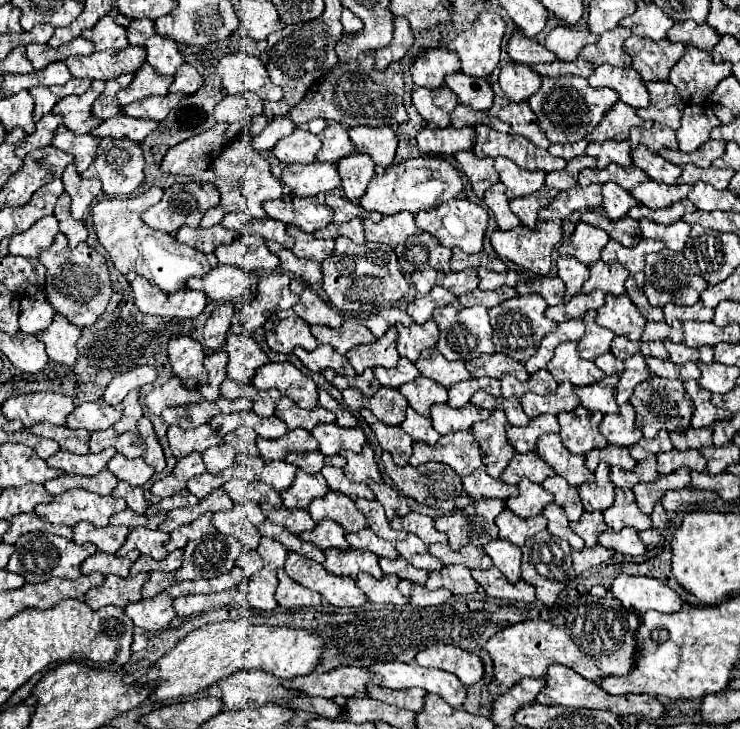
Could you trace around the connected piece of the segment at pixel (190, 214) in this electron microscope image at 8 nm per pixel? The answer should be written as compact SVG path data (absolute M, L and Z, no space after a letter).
M186 182L164 190L164 198L142 212L142 220L166 234L178 232L180 226L196 228L208 208L220 204L220 192L212 184Z

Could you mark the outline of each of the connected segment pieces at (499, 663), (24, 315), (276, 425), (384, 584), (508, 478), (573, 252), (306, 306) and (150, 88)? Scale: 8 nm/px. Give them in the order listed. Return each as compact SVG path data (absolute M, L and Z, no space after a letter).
M584 594L584 596L576 596L570 598L566 602L566 606L562 608L562 612L554 618L554 620L526 620L526 622L518 622L512 624L500 632L496 632L496 636L492 636L484 648L488 650L492 662L494 662L494 680L488 684L490 694L494 696L502 696L506 694L516 682L520 682L522 678L544 678L546 670L550 664L564 664L572 670L576 670L578 674L582 674L586 680L592 680L596 684L600 684L600 680L604 680L606 676L620 676L620 674L628 674L634 666L636 666L636 630L640 626L640 618L626 610L620 600L616 600L612 594L598 598L592 594Z
M36 292L30 298L22 298L20 302L20 330L26 334L36 334L48 324L52 324L52 316L56 310L48 304L44 292Z
M252 414L252 428L256 430L258 436L268 438L268 440L276 440L276 438L280 438L280 436L284 436L288 432L286 424L276 416L258 418L256 414Z
M360 574L356 578L356 586L366 594L368 600L378 602L378 604L406 604L408 600L398 592L398 576L384 576L380 580Z
M528 452L528 454L514 454L500 478L506 484L518 484L522 478L542 484L552 474L554 470L550 464L546 464L536 452Z
M580 222L572 236L562 242L558 252L560 256L574 256L582 264L592 264L600 260L600 250L606 246L608 240L610 240L608 234L602 232L600 228Z
M292 280L290 284L290 290L294 294L298 294L298 302L294 304L294 312L306 320L310 326L314 324L322 324L322 326L328 326L328 328L340 328L342 324L342 314L328 306L318 294L314 294L306 284L302 282L296 282Z
M144 64L134 74L134 80L130 82L130 86L122 88L116 98L118 98L120 106L124 108L124 106L128 106L136 100L148 98L148 96L164 96L164 94L168 94L172 80L174 80L174 76L160 76L160 74L152 72L150 64Z

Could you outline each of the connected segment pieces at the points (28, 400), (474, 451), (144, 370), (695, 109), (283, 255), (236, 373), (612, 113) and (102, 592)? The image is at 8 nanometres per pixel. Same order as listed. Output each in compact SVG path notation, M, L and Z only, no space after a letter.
M56 392L18 394L2 404L2 414L8 420L20 420L24 428L30 428L36 422L50 422L60 426L66 422L66 416L72 410L72 398Z
M450 432L442 436L440 442L434 446L414 442L412 444L412 456L410 456L410 466L420 466L426 462L442 462L452 466L456 474L468 476L476 468L482 466L478 442L474 440L472 432Z
M138 366L130 372L122 372L118 376L114 376L114 380L108 384L102 400L110 406L116 406L124 400L124 396L130 392L130 390L138 390L142 388L144 384L152 384L156 380L156 370L152 366Z
M708 104L688 106L682 116L682 126L680 130L676 130L680 150L682 152L698 150L710 138L710 130L716 126L720 126L720 120L712 114L712 108Z
M282 248L282 250L278 252L278 258L280 258L284 270L294 272L294 274L300 276L306 284L316 284L316 282L322 280L322 270L320 270L320 264L318 264L318 262L296 258L296 256L294 256L290 250L286 250L286 248Z
M228 334L226 352L230 356L228 378L234 378L242 384L250 382L254 374L268 362L266 352L250 334Z
M616 102L596 126L592 134L586 136L588 142L604 142L604 140L628 140L628 132L632 126L648 126L636 110L624 102Z
M108 574L104 578L104 584L100 584L100 588L90 588L88 594L84 596L84 602L98 610L100 606L120 606L126 608L128 604L136 602L142 598L140 590L142 584L148 580L148 574L138 574L138 576L128 576L128 578L118 578Z

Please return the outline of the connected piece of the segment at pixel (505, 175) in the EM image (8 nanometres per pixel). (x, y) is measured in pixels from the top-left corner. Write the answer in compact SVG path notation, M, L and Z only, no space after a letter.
M498 156L496 158L496 170L500 174L500 182L506 186L506 196L510 200L520 198L520 196L528 196L528 194L532 194L544 186L546 172L524 170L518 164L514 164L510 158Z

